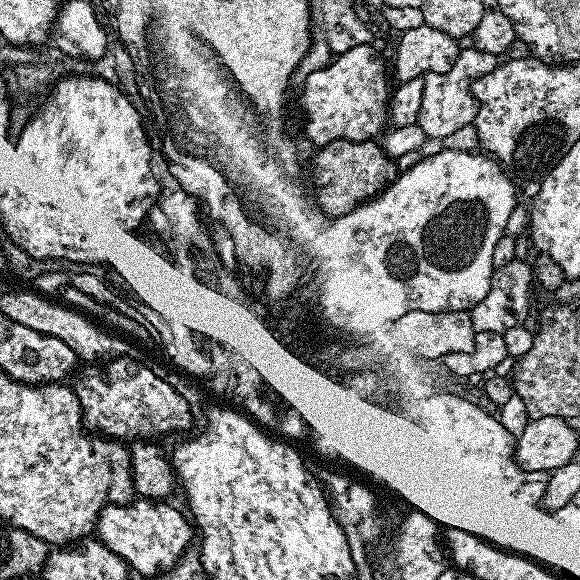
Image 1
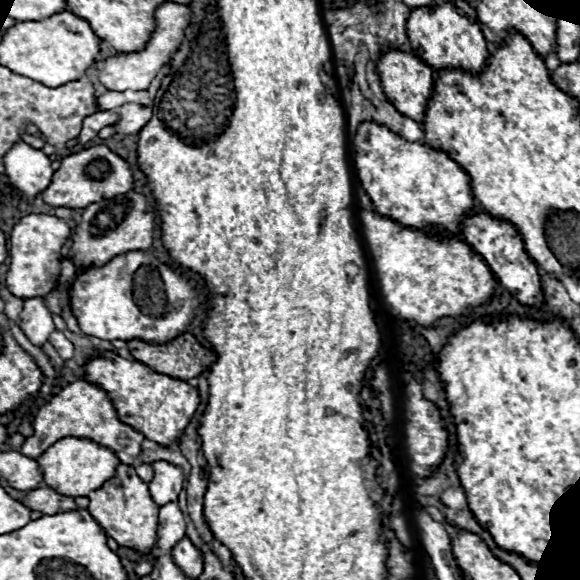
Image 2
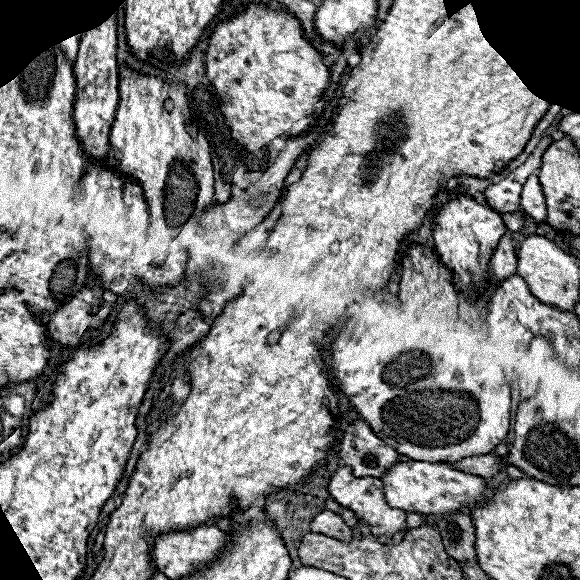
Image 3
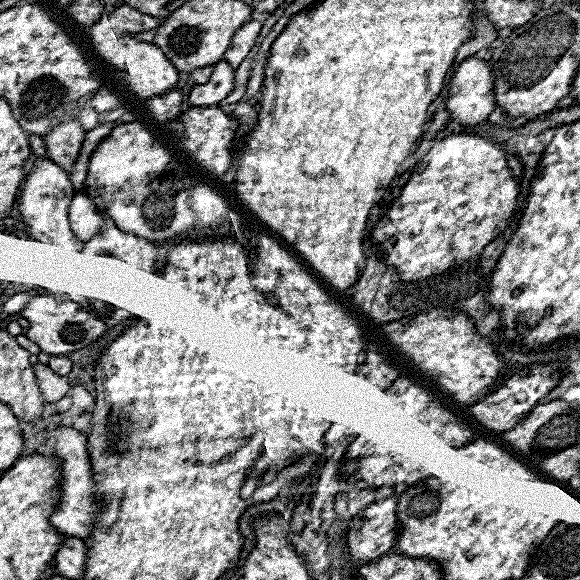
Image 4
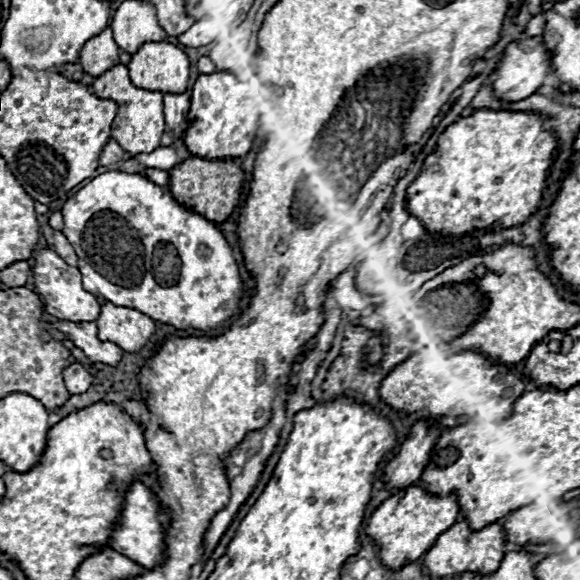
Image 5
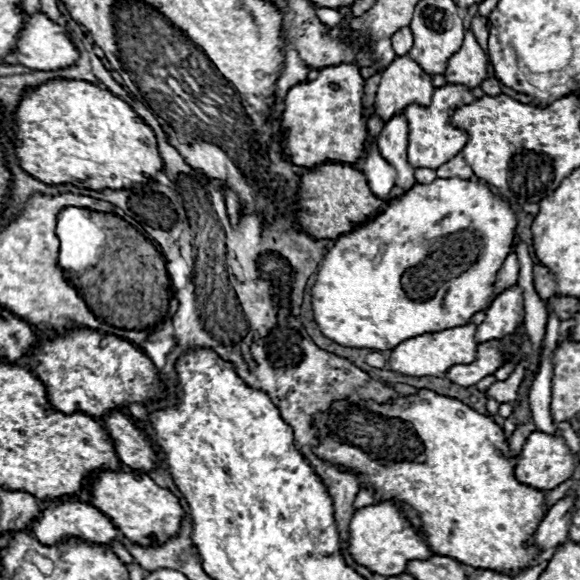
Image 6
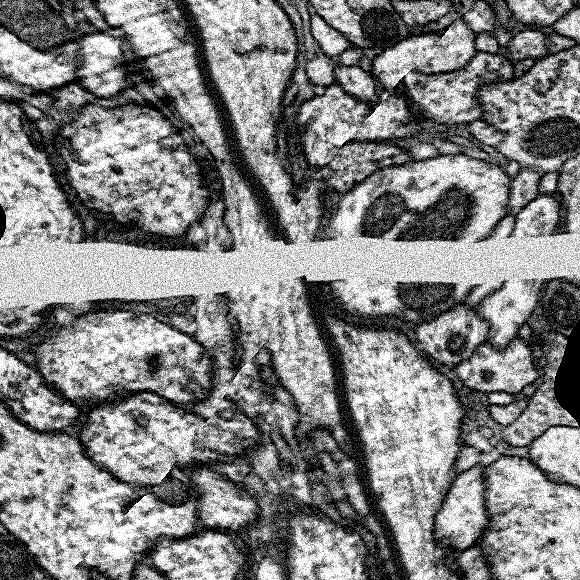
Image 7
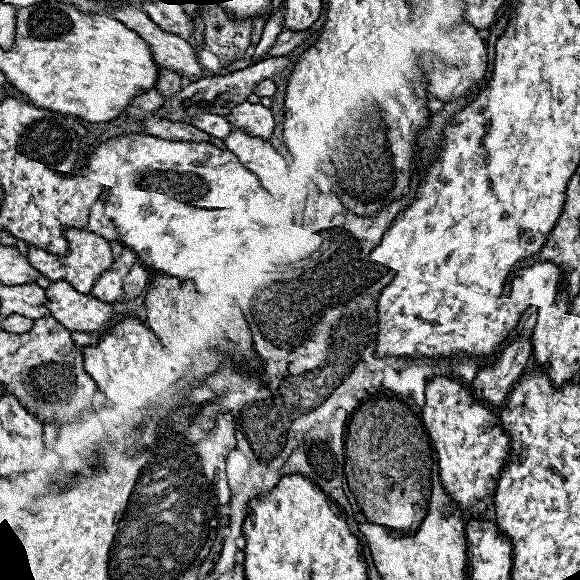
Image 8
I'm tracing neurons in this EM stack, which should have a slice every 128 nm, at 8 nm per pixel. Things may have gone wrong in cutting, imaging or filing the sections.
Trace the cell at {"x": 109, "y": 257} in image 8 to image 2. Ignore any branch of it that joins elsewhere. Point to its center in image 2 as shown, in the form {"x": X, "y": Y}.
{"x": 94, "y": 418}

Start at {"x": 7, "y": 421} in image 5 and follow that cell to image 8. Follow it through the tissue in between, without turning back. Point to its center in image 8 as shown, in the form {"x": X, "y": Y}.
{"x": 302, "y": 2}

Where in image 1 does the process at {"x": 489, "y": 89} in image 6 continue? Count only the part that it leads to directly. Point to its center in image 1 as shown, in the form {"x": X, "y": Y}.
{"x": 519, "y": 50}

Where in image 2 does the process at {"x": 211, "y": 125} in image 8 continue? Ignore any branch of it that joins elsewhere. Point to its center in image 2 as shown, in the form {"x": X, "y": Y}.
{"x": 36, "y": 241}

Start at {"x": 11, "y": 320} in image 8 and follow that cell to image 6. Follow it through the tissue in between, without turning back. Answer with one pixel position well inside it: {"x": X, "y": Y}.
{"x": 402, "y": 41}

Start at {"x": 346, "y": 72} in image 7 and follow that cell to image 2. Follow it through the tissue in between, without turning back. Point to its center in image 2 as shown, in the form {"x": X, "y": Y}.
{"x": 164, "y": 486}

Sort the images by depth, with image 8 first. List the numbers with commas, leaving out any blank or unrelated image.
8, 6, 1, 5, 3, 7, 4, 2

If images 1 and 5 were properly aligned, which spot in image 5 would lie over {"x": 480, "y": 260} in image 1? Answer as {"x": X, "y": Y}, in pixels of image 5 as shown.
{"x": 93, "y": 265}

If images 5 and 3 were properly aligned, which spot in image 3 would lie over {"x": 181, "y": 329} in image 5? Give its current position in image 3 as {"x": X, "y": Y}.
{"x": 330, "y": 390}

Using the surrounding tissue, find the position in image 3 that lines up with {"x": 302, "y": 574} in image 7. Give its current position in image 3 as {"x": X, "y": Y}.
{"x": 69, "y": 419}

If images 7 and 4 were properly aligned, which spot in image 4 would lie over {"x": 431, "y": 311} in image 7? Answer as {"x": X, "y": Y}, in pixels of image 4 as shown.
{"x": 145, "y": 245}

